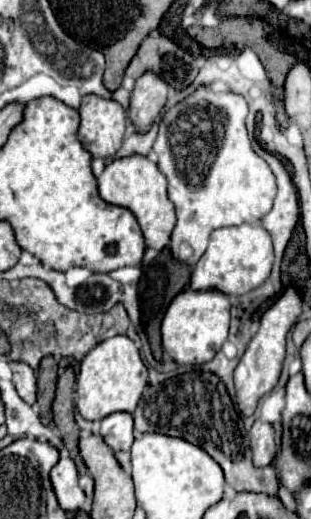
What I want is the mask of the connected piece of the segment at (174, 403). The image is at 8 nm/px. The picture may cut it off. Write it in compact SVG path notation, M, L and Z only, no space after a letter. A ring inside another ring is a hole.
M193 369L189 373L177 375L169 381L153 385L137 403L133 413L135 431L137 433L163 433L187 439L193 445L203 447L223 469L225 481L235 491L251 491L251 493L267 493L277 497L279 481L275 469L269 467L253 467L251 449L247 441L247 431L243 427L241 415L227 395L225 385L213 373L203 373L201 369Z

